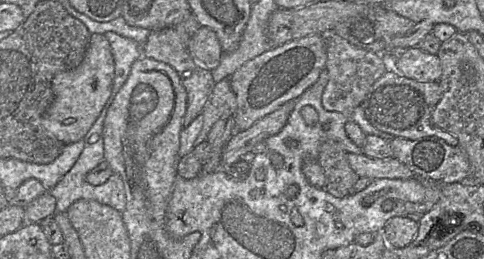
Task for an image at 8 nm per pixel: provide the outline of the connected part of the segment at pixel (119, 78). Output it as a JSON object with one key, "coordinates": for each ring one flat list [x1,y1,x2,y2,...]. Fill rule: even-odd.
{"coordinates":[[107,32,103,35,110,44,114,59,114,79,111,91,114,93,108,99,108,103,112,103,128,79,133,63,143,57,143,54,142,47,132,39,114,32]]}

